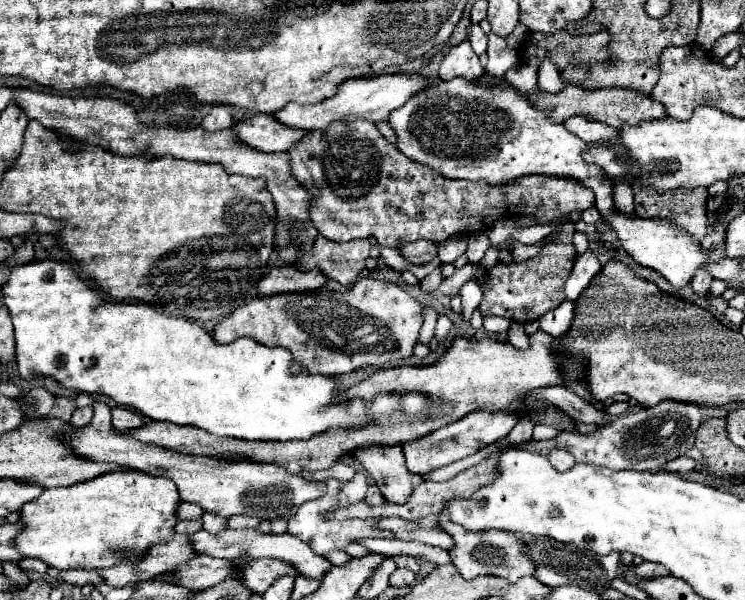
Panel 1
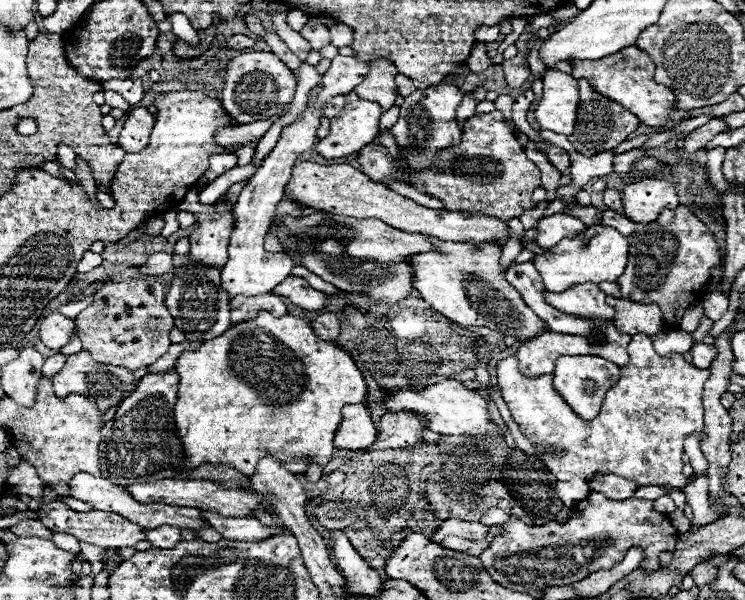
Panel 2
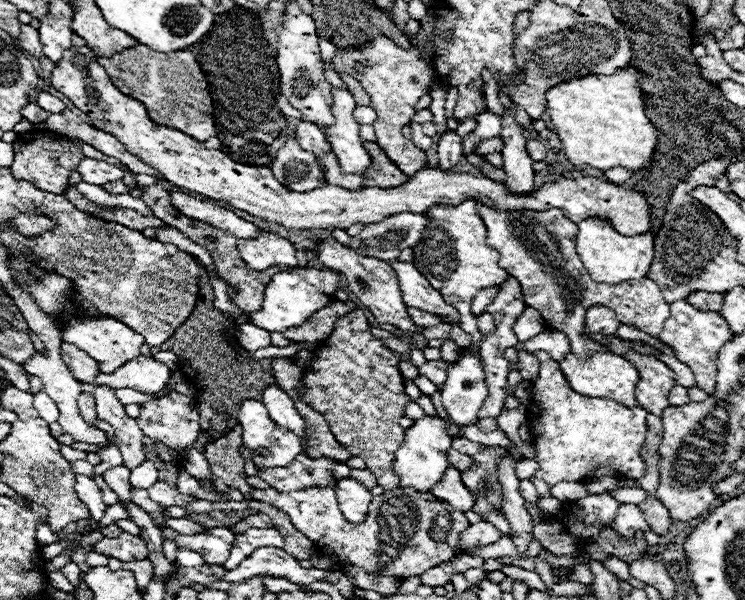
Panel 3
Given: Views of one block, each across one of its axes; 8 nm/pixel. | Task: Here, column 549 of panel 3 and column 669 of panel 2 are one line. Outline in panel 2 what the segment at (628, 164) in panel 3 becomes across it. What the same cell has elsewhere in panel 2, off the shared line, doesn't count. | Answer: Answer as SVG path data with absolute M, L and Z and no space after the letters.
M636 46L624 48L622 52L610 54L602 60L574 60L572 66L574 78L588 78L596 92L622 104L648 126L664 126L666 118L674 112L674 94L670 94L666 86L654 82L654 62Z

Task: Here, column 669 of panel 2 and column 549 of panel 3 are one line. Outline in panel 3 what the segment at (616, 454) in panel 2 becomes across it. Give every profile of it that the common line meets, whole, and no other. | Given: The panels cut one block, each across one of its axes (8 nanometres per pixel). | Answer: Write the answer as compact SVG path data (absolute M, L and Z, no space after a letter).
M540 350L532 352L532 356L538 358L540 372L532 382L532 400L526 416L534 432L534 460L540 464L536 476L548 486L558 482L586 482L596 476L642 478L646 462L640 456L640 446L648 430L648 412L640 406L624 408L614 400L582 396L568 386L556 360Z

